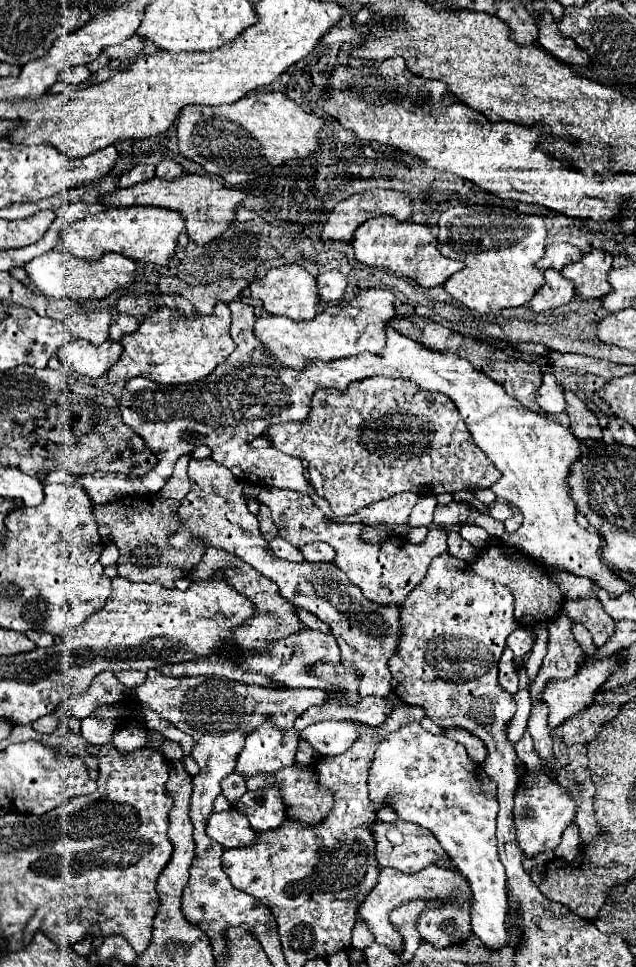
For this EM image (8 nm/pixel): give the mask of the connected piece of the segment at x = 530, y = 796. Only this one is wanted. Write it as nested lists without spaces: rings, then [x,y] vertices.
[[[525,772],[519,780],[519,788],[515,794],[515,808],[513,808],[513,820],[517,830],[517,842],[525,856],[535,856],[543,850],[555,850],[561,842],[561,834],[565,826],[569,826],[575,820],[577,804],[573,794],[555,782],[547,778],[545,772],[531,774]]]

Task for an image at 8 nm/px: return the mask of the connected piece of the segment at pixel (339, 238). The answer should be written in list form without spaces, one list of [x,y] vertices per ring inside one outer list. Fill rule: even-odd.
[[[375,188],[367,196],[353,194],[347,200],[341,200],[335,210],[329,214],[321,240],[333,242],[351,242],[353,232],[363,222],[377,218],[377,216],[393,216],[399,220],[407,220],[411,216],[413,202],[395,190],[381,190]]]

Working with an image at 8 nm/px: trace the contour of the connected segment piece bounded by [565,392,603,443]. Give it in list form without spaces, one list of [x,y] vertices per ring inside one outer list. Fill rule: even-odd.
[[[565,392],[565,400],[567,400],[567,414],[569,414],[569,428],[581,442],[593,440],[595,443],[603,440],[601,434],[601,426],[597,416],[585,406],[583,400],[579,400],[573,392]]]

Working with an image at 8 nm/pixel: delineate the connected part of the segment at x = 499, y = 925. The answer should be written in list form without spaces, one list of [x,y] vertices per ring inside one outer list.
[[[419,722],[401,726],[395,734],[387,734],[375,748],[375,758],[369,766],[369,798],[371,802],[383,802],[407,822],[427,828],[449,854],[455,868],[465,876],[471,888],[471,928],[483,940],[489,950],[499,950],[507,942],[507,894],[505,894],[505,870],[497,856],[495,840],[495,818],[497,818],[497,786],[487,778],[483,768],[471,762],[467,750],[447,738],[429,734]]]

